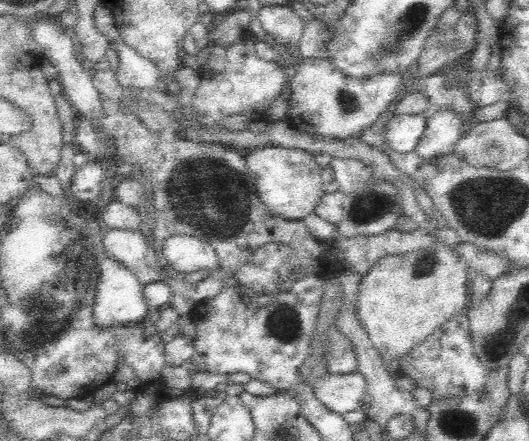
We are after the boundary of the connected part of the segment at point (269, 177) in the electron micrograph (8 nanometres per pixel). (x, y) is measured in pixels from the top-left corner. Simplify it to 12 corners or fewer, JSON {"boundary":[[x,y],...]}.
{"boundary":[[253,149],[245,169],[261,203],[303,221],[326,194],[307,151]]}

